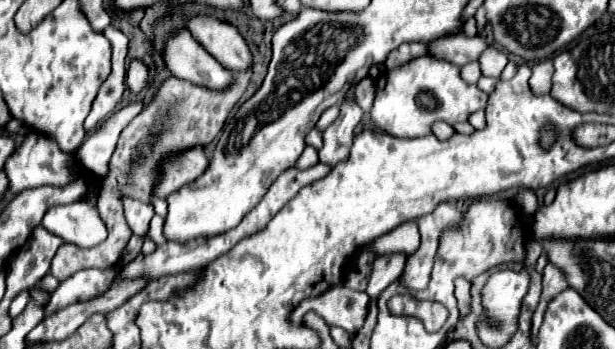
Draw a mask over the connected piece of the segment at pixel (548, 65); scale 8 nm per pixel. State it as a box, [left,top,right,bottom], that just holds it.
[529,60,553,94]

